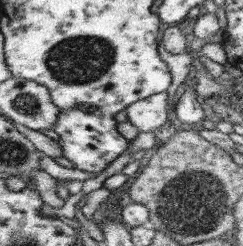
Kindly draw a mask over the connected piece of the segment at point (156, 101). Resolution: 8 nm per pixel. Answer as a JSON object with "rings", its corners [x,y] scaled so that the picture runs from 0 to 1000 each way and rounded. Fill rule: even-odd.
{"rings":[[[671,374],[531,423],[510,443],[523,492],[556,508],[572,545],[638,537],[687,492],[687,419],[687,374]]]}

